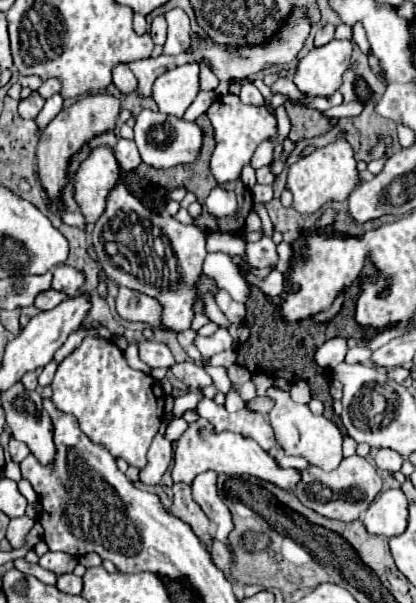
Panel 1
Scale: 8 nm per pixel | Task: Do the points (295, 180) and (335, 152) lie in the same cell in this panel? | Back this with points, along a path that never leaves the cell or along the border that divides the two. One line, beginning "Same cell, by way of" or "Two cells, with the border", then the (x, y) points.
Same cell, by way of (337, 163)

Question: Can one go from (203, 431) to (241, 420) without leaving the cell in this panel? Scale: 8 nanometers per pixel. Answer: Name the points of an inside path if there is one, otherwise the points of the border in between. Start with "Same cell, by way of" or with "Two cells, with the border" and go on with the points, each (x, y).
Two cells, with the border (200, 418), (206, 418), (210, 423), (213, 423), (215, 432), (229, 431), (251, 437), (255, 439), (255, 442), (262, 449), (272, 452)

